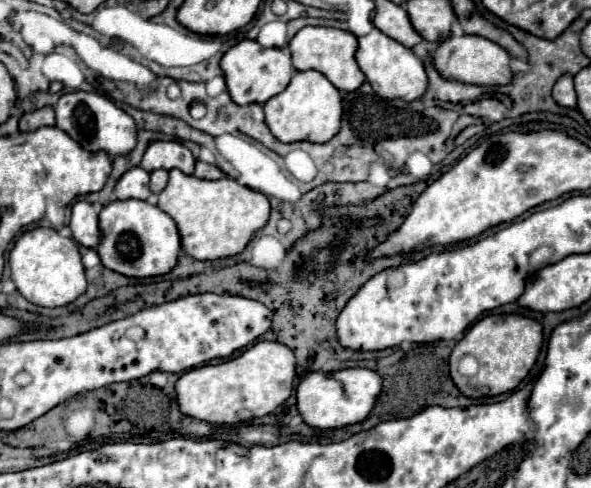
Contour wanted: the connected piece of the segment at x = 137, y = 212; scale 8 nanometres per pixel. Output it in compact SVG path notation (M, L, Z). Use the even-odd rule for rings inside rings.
M115 200L103 206L99 214L101 242L97 254L109 270L129 278L153 278L169 274L179 260L181 238L169 214L145 200Z

